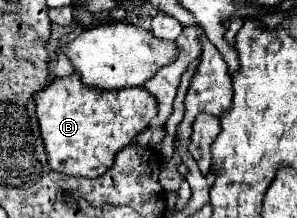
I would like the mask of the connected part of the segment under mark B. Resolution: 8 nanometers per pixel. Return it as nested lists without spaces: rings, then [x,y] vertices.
[[[73,72],[65,78],[55,78],[49,86],[35,94],[37,120],[49,168],[67,176],[97,178],[113,166],[115,154],[129,146],[157,114],[157,104],[149,92],[139,88],[121,90],[89,90]]]

